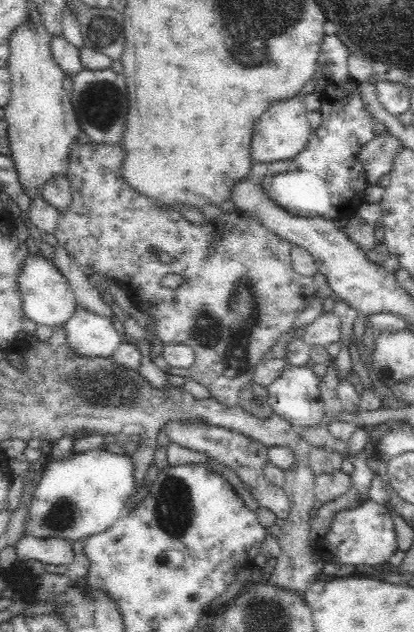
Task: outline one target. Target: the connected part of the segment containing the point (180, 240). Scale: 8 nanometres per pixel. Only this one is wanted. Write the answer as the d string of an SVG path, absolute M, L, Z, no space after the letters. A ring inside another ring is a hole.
M75 141L71 153L68 167L67 179L69 180L70 190L72 193L72 202L70 208L60 213L59 223L57 223L57 231L54 236L58 243L65 248L67 254L77 260L81 267L91 267L97 273L103 273L117 283L121 288L125 289L129 297L133 299L136 306L140 307L145 315L152 315L157 319L158 324L155 331L155 337L164 343L179 343L191 347L195 354L193 365L188 368L189 376L193 381L198 381L201 385L208 388L211 399L219 402L225 407L235 407L241 405L239 392L249 382L254 379L254 371L257 364L262 361L263 356L279 341L279 338L287 333L295 325L297 315L305 309L307 300L316 295L313 278L311 276L299 275L292 266L290 251L293 244L290 241L281 239L281 237L273 234L267 227L263 226L253 215L242 213L239 209L233 213L222 213L215 221L205 222L205 225L197 227L188 223L181 214L175 210L163 211L163 207L155 202L151 202L151 198L143 196L137 191L127 186L127 182L123 181L121 175L121 163L123 163L123 148L118 144L98 144L90 142L87 144L79 144ZM167 273L179 273L188 279L188 283L181 285L178 289L171 290L161 286L161 279Z

